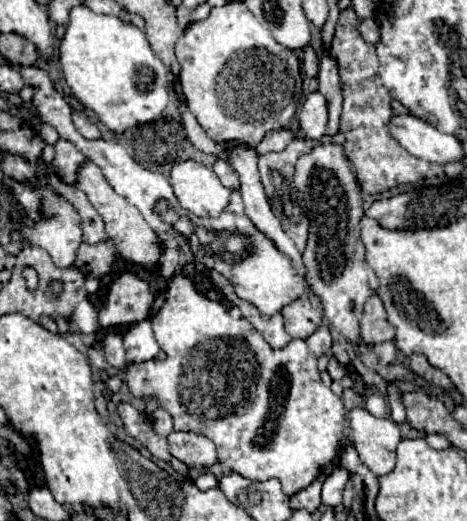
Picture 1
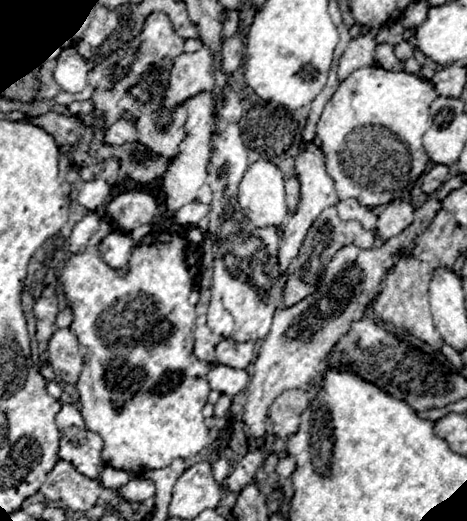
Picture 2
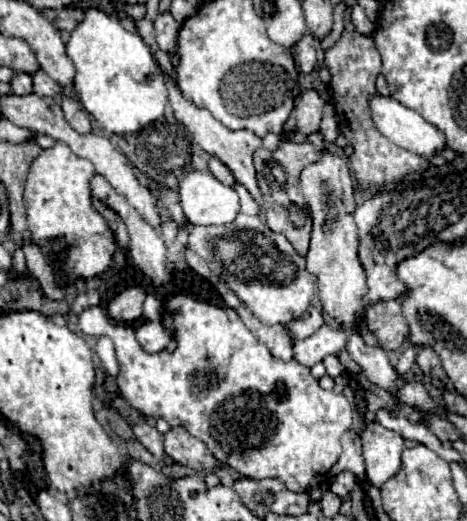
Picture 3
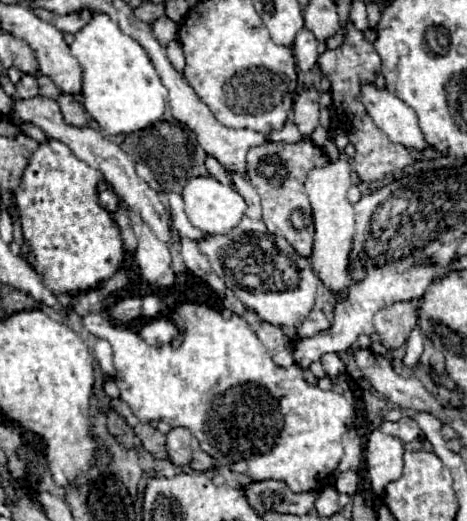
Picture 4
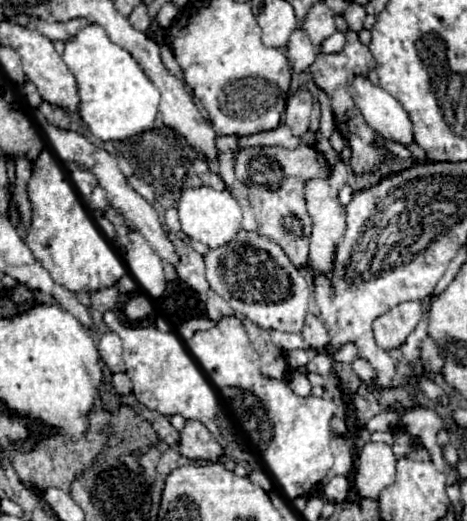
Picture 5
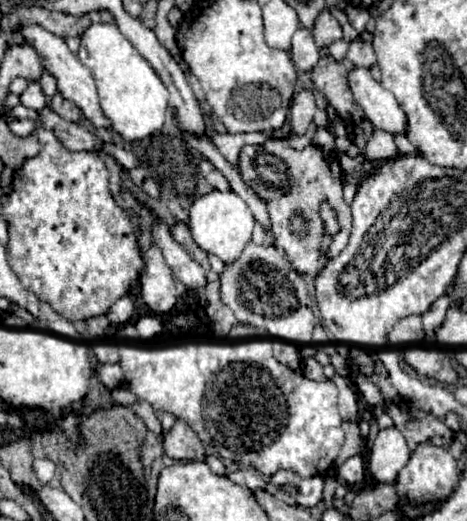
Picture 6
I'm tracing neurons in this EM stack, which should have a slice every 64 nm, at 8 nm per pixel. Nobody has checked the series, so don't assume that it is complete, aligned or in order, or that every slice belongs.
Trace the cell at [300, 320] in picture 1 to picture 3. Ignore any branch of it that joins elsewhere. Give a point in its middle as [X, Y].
[312, 322]

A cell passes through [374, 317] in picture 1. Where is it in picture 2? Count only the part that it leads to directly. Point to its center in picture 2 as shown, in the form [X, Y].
[285, 415]

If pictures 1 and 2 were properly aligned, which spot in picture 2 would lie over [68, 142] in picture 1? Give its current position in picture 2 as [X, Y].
[209, 58]

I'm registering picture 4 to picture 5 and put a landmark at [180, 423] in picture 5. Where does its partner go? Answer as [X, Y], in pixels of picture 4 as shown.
[166, 432]

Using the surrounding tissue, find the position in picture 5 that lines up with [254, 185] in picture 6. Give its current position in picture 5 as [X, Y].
[247, 184]

